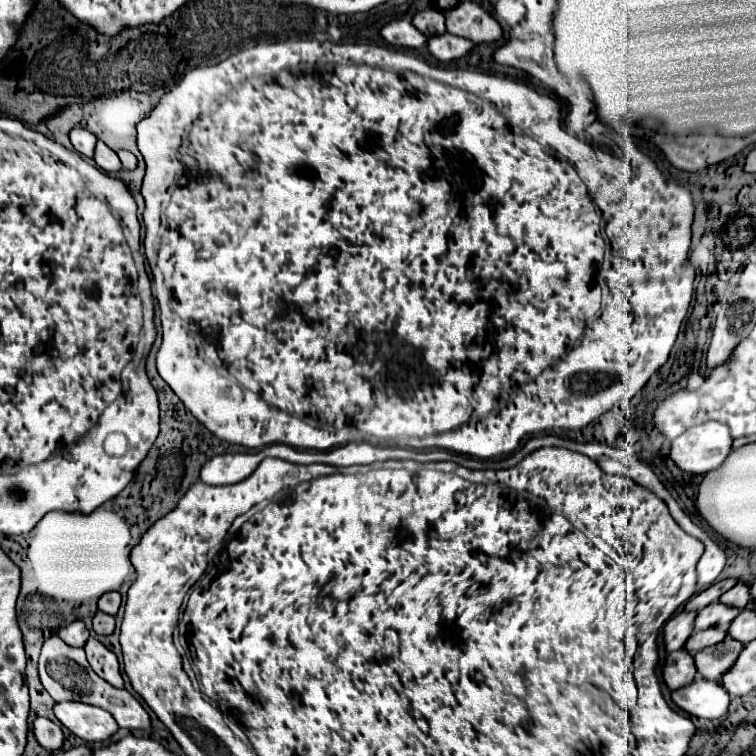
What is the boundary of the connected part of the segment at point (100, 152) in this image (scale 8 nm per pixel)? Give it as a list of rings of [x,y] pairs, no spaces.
[[[97,141],[93,161],[97,163],[97,167],[101,167],[107,173],[117,173],[121,169],[121,161],[119,161],[117,153],[111,151],[103,141]]]

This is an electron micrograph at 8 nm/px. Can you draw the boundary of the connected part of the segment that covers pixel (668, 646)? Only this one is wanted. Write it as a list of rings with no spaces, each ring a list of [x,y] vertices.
[[[681,611],[677,615],[673,615],[663,629],[663,643],[665,643],[665,651],[677,651],[685,645],[685,641],[689,639],[689,635],[693,633],[693,619],[697,613],[689,613],[689,611]]]

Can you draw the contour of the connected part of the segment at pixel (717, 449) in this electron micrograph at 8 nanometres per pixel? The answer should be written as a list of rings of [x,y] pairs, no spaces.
[[[707,421],[703,425],[693,425],[683,435],[679,435],[671,443],[669,457],[683,473],[701,475],[725,461],[731,443],[733,439],[727,425]]]

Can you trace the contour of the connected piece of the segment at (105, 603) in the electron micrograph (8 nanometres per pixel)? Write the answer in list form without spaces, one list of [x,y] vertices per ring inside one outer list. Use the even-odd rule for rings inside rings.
[[[117,591],[105,593],[105,595],[99,599],[99,611],[107,613],[107,615],[117,615],[119,605],[121,605],[121,595],[119,595]]]

